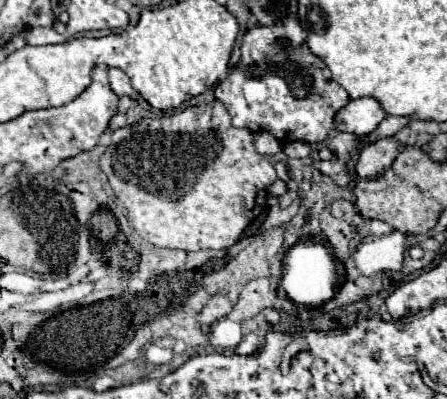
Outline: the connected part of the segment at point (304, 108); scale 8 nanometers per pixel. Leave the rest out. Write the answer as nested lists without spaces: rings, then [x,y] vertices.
[[[284,17],[280,23],[272,27],[256,25],[246,31],[242,39],[242,57],[238,63],[238,73],[232,71],[232,77],[226,77],[216,89],[214,95],[220,99],[226,109],[230,111],[234,127],[248,127],[250,131],[270,131],[282,143],[290,141],[306,141],[306,143],[322,143],[328,139],[328,133],[334,127],[334,115],[340,107],[344,107],[350,97],[348,93],[332,79],[326,63],[312,55],[310,47],[306,45],[306,33],[294,17]]]

